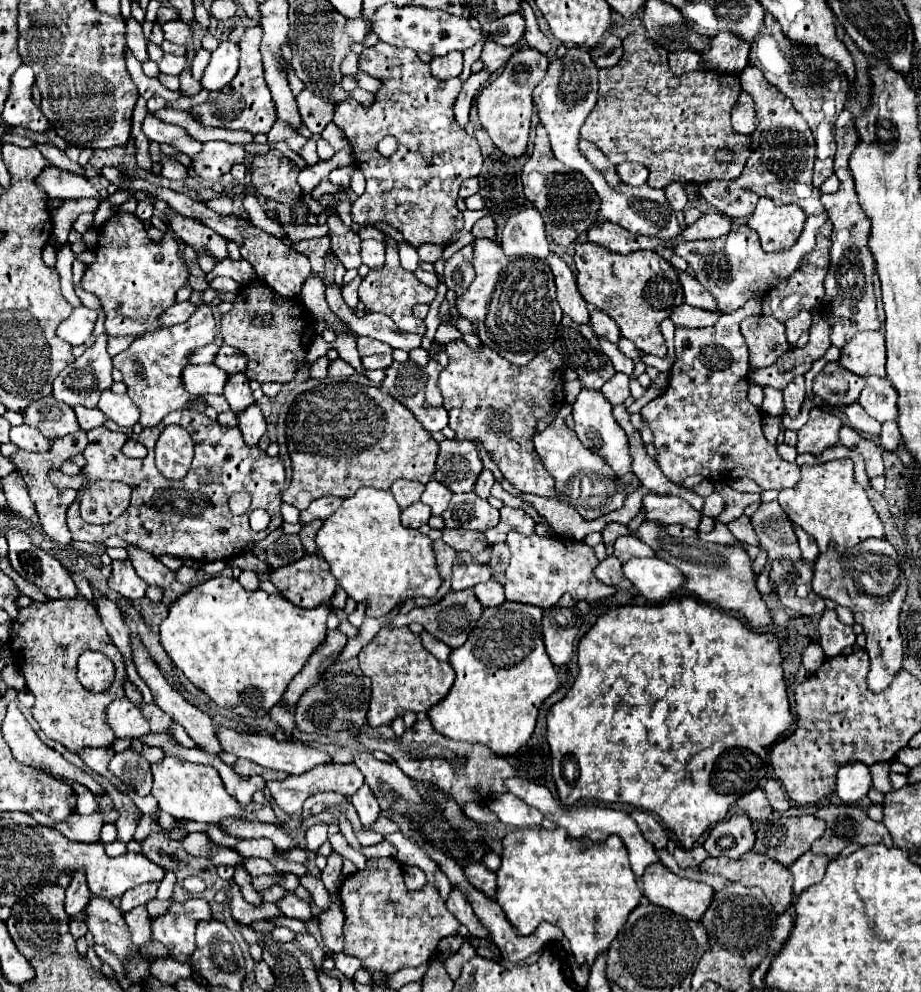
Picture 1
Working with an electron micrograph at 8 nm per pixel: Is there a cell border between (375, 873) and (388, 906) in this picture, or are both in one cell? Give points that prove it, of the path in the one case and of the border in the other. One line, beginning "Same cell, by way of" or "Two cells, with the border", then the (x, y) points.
Same cell, by way of (385, 895)

